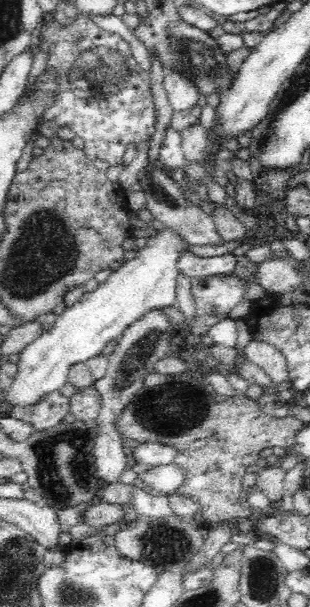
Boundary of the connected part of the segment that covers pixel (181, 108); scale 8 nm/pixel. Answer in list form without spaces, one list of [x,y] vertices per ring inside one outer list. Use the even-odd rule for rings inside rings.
[[[167,72],[165,76],[163,85],[169,103],[175,114],[181,117],[183,113],[197,105],[200,91],[196,90],[181,72]]]

